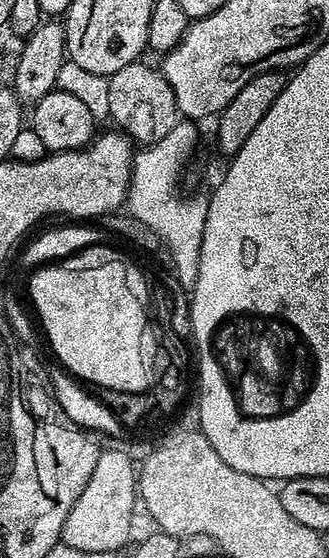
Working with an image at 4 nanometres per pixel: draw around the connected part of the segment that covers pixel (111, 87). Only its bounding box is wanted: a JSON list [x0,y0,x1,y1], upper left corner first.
[106,60,180,146]

